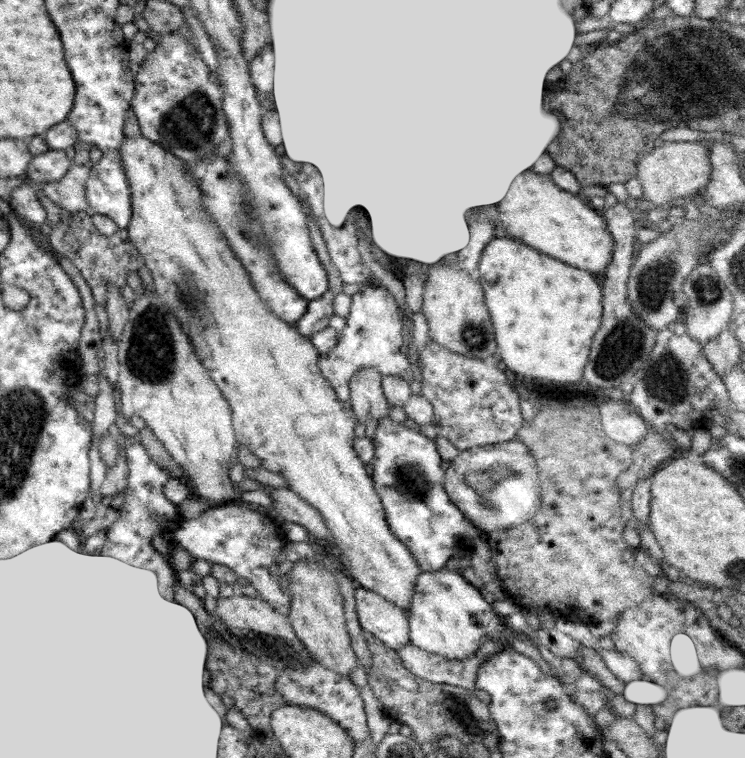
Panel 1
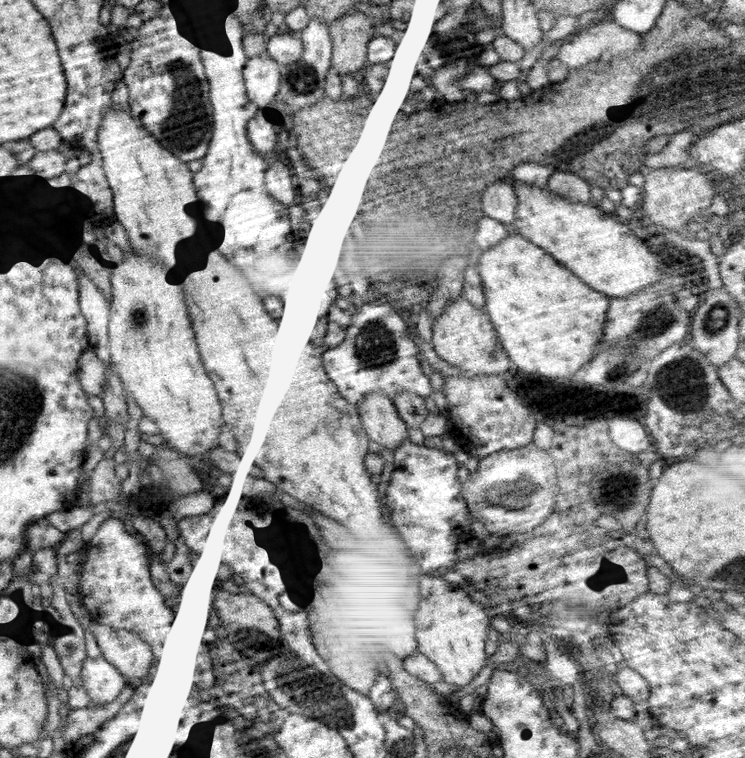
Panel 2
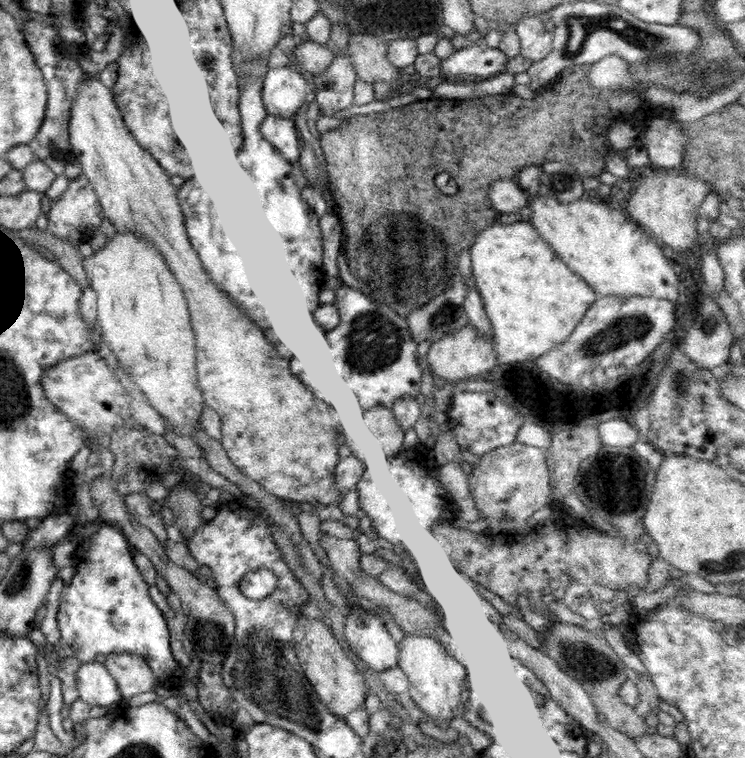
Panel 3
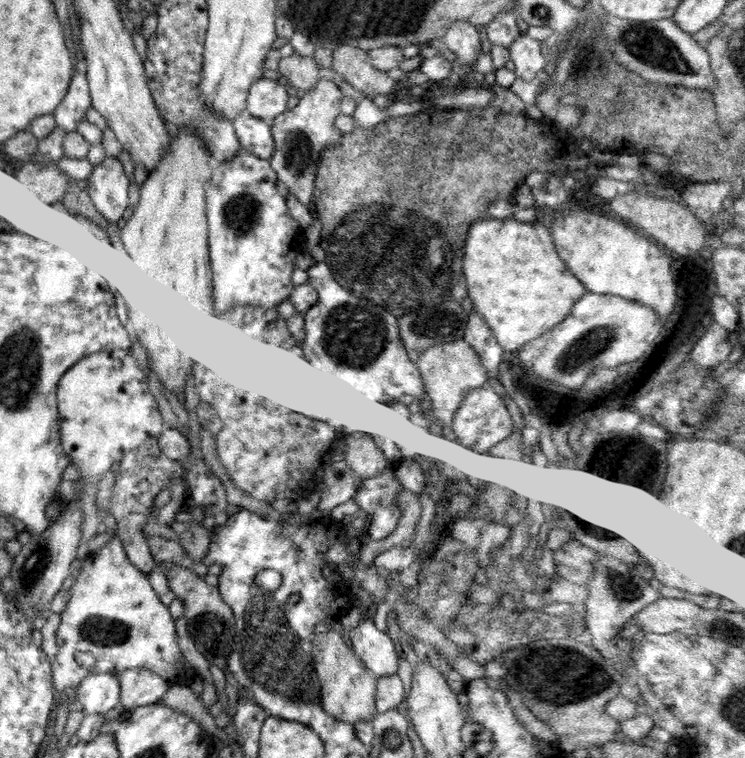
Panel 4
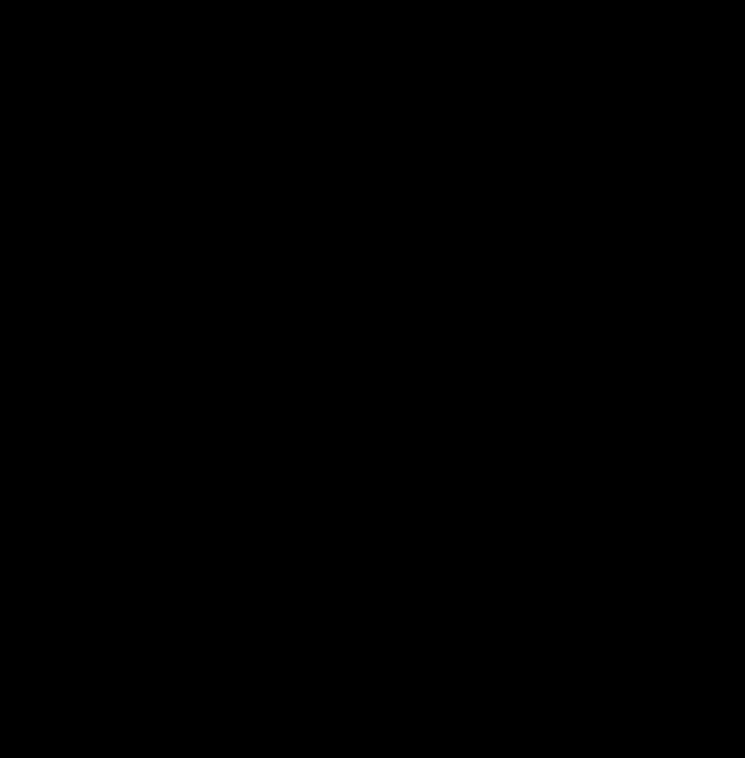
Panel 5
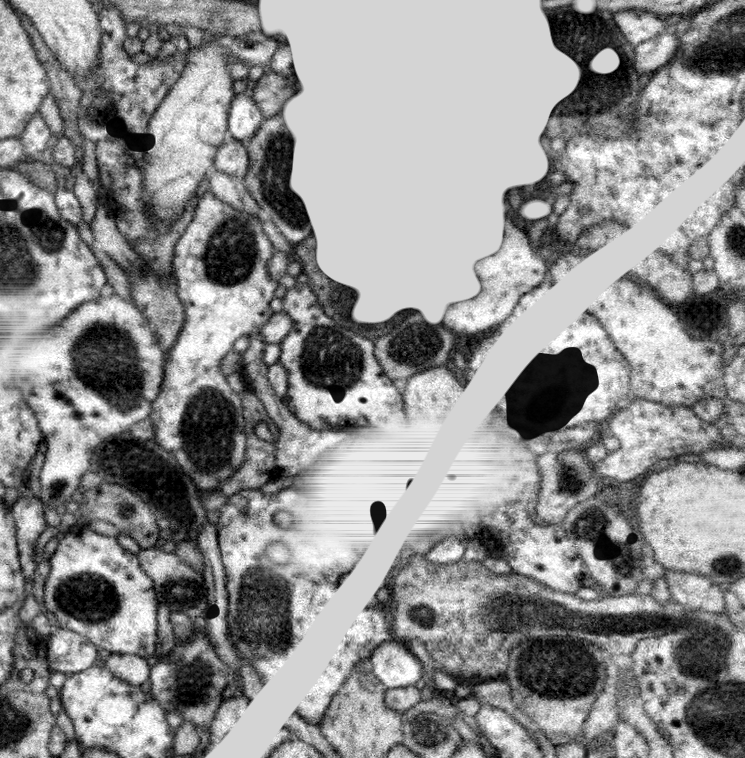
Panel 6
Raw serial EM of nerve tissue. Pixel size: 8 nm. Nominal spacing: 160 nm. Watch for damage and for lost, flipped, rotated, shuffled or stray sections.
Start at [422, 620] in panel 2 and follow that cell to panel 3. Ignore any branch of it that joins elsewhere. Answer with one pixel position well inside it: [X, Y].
[435, 681]

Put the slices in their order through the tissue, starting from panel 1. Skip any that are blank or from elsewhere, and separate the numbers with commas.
1, 2, 3, 4, 6

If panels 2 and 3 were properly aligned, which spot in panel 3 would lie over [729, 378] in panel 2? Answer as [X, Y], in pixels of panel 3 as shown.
[724, 370]

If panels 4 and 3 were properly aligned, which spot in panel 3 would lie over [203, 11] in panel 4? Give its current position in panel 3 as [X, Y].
[216, 18]

